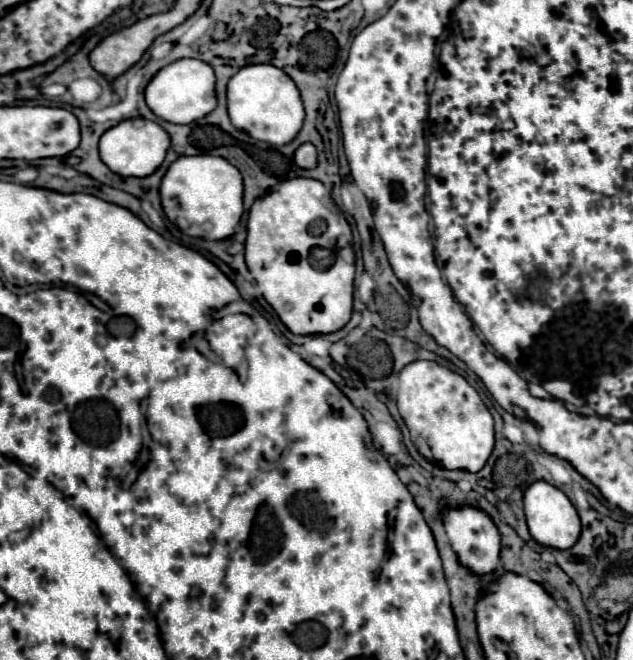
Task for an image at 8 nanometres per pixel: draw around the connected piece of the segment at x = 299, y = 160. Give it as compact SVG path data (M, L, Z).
M303 143L295 151L295 165L301 169L313 169L317 167L317 149L313 143Z

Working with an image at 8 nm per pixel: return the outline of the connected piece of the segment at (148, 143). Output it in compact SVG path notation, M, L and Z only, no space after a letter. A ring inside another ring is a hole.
M125 119L103 133L99 141L99 153L103 163L121 177L149 177L163 163L169 145L171 145L169 133L155 121Z

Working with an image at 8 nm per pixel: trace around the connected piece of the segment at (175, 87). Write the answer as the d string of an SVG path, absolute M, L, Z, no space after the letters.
M179 59L163 67L147 85L145 99L149 109L169 123L191 123L205 117L217 107L215 95L215 71L211 65L199 59Z

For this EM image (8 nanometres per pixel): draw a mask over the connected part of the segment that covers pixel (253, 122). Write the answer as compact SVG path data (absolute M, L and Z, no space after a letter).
M247 65L227 85L227 105L231 123L249 133L257 141L271 143L273 147L287 145L303 127L305 109L297 85L285 71L273 65Z

